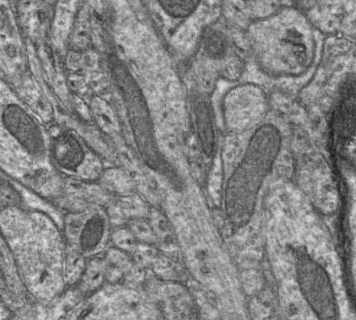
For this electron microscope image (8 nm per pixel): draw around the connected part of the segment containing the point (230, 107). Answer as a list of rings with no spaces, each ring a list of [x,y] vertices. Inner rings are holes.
[[[254,84],[230,89],[223,98],[226,132],[241,132],[259,123],[269,111],[268,92]]]

